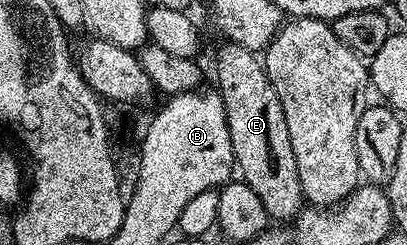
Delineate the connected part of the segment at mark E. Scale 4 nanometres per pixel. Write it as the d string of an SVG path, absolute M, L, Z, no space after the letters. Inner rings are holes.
M231 42L221 45L216 52L215 87L226 110L235 167L239 175L240 172L244 175L241 176L243 183L251 186L258 194L269 217L278 222L289 221L301 211L304 199L277 91L264 70L263 61L253 49Z

